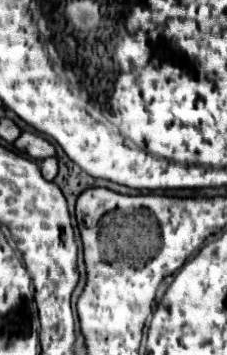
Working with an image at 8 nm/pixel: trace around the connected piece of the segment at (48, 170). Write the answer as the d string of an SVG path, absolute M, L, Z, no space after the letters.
M46 157L46 159L42 159L42 161L40 161L40 171L42 171L42 177L44 177L44 179L52 181L52 179L56 177L56 173L58 173L58 161L56 161L56 157Z

